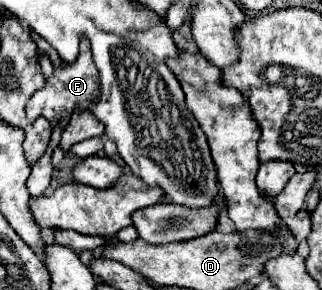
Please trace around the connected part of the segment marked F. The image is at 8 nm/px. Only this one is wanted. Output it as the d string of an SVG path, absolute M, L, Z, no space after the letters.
M80 40L80 58L74 60L72 64L62 64L60 68L54 68L54 72L46 80L44 88L36 90L32 94L32 98L28 100L28 104L26 104L28 120L36 120L38 116L44 116L46 120L50 120L52 128L56 128L56 124L60 128L66 128L66 124L76 108L90 110L90 106L98 100L98 86L100 86L100 76L94 66L94 60L92 60L90 44L88 44L88 40Z

